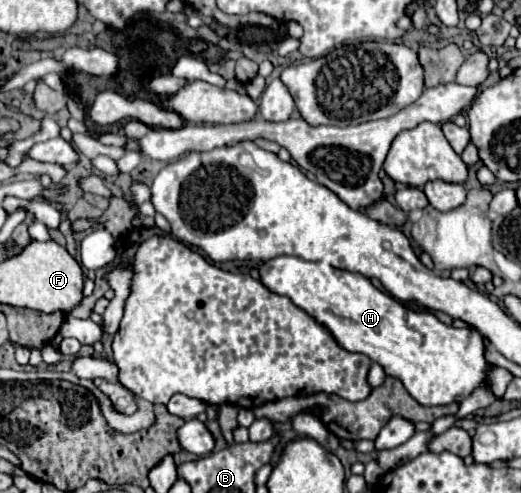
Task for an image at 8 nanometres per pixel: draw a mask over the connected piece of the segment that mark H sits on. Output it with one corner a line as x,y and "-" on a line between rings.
282,255
282,257
274,257
274,259
266,261
260,269
260,275
262,275
260,281
270,291
290,297
294,305
298,305
310,317
314,317
320,325
324,325
332,333
332,337
338,341
340,347
344,347
346,351
362,353
362,355
370,357
372,361
382,365
386,375
400,379
404,383
406,391
420,405
438,407
438,405
462,403
464,399
468,399
472,395
474,389
484,387
484,385
486,385
486,389
490,389
490,385
486,383
486,373
488,373
488,369
494,369
496,365
486,361
484,339
474,329
468,329
468,327
456,329
456,327
444,325
432,313
420,311
420,309
414,311
410,305
396,301
392,295
378,291
370,283
368,277
362,277
360,273
336,269
336,267
320,263
320,261
314,263
314,261
304,261
300,257

